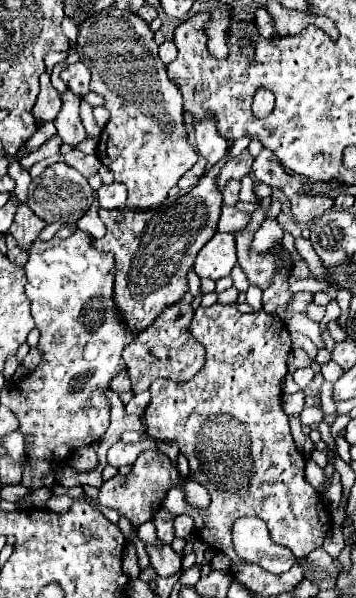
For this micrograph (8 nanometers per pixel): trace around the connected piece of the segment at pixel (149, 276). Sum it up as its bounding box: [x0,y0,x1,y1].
[93,159,227,335]

